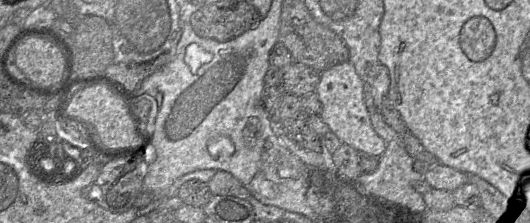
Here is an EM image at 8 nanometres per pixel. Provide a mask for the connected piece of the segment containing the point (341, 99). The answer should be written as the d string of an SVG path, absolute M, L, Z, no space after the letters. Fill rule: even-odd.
M348 60L320 73L315 92L321 102L320 117L329 129L340 139L358 152L380 157L387 143L374 130L369 111L364 102L363 81Z

